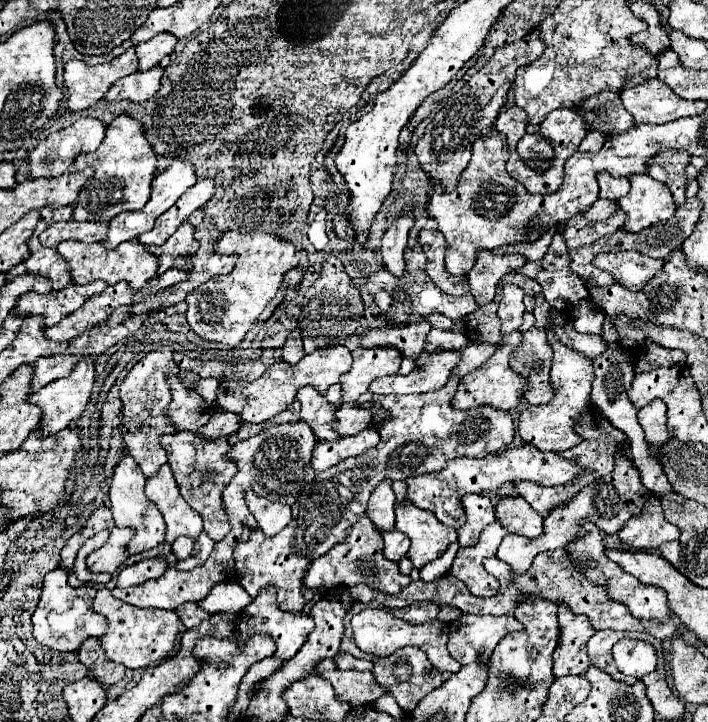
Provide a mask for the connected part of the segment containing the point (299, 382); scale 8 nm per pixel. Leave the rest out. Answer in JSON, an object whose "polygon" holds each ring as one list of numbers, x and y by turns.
{"polygon":[[344,346,314,350,312,354,304,356,298,364,286,364,286,362,272,364,254,382,234,382,234,380,220,382,216,406,240,416,242,422,256,422,258,424,258,422,264,422,264,420,280,414,282,410,286,410,294,402,294,396,296,396,298,388,302,388,302,386,310,384,320,394,324,394,328,390,328,386,336,384,338,376,342,376,344,372,350,370,350,364,352,364,352,356,350,356,348,348,344,348]]}

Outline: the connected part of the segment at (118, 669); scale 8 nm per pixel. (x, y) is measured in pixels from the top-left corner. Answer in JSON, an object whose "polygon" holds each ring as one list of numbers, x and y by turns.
{"polygon":[[86,638,78,650,78,660,92,672,92,676,102,684,102,686,110,686,116,684,118,680,124,678,126,668,120,664,110,662,104,656,104,650,98,642,98,638]]}

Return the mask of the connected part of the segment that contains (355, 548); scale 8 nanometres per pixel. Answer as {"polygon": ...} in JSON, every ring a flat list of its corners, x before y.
{"polygon":[[364,516,352,526,348,538,342,544,336,544,328,554,324,554,322,558,318,558,310,564,304,584,308,588,318,590,320,594,326,594,330,588,334,588,338,584,346,584,346,586,366,584,366,586,376,588,386,594,398,594,402,588,408,586,410,576,400,574,398,564,388,560,382,554,382,548,384,548,384,542,382,542,378,528,368,520,368,516]]}

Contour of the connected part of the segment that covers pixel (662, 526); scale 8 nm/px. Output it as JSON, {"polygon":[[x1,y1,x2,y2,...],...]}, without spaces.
{"polygon":[[650,496,642,508,642,514,630,518,618,536,630,548,656,550,662,542,676,540,680,530,664,518,660,498]]}

